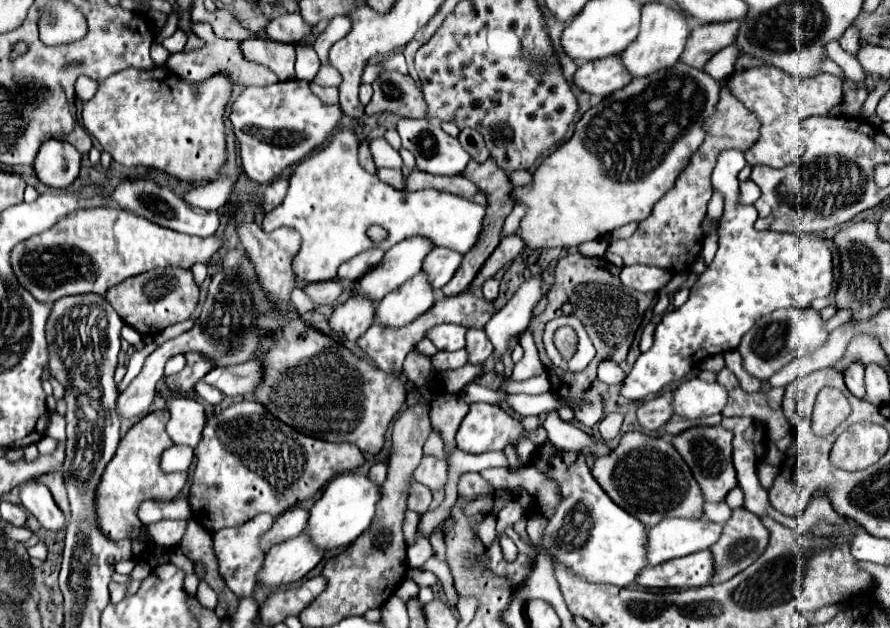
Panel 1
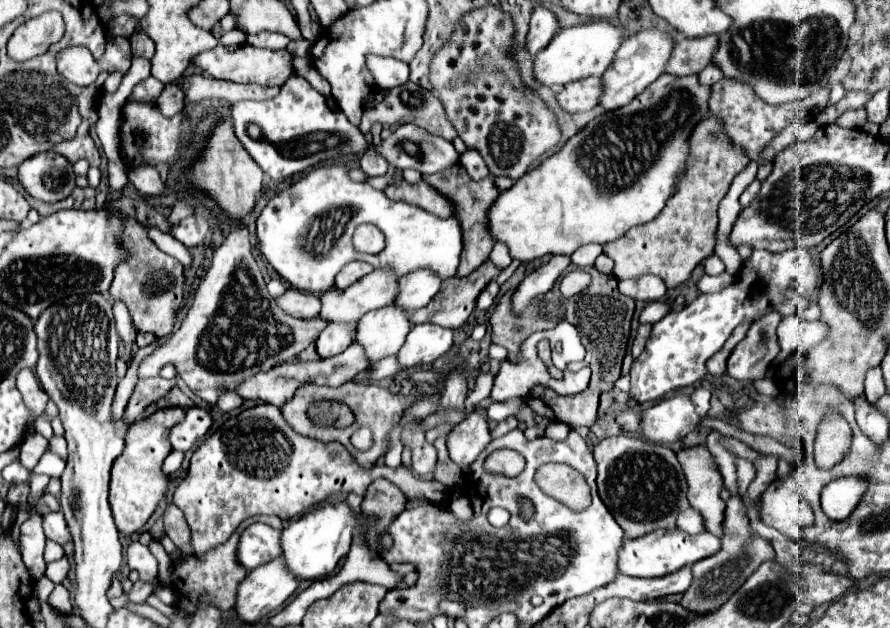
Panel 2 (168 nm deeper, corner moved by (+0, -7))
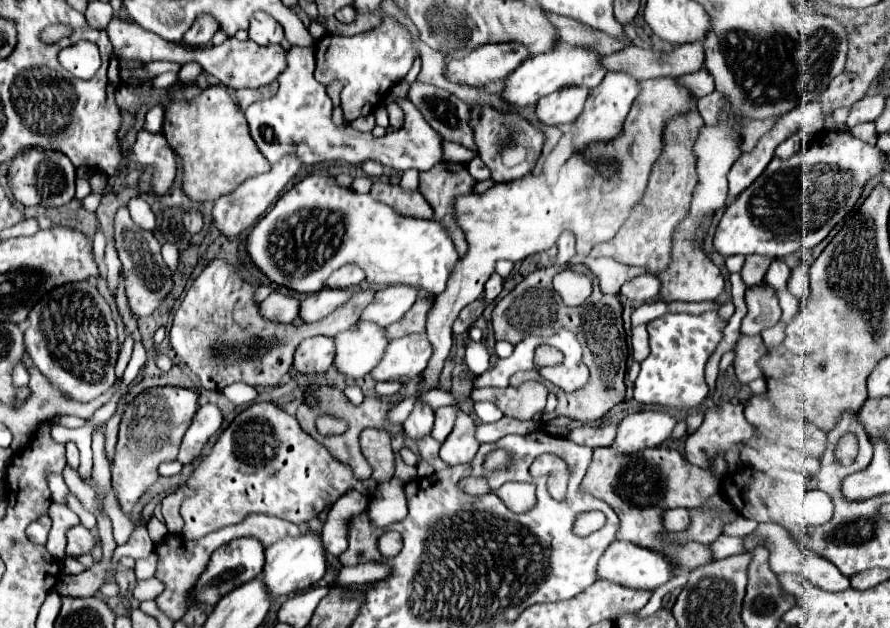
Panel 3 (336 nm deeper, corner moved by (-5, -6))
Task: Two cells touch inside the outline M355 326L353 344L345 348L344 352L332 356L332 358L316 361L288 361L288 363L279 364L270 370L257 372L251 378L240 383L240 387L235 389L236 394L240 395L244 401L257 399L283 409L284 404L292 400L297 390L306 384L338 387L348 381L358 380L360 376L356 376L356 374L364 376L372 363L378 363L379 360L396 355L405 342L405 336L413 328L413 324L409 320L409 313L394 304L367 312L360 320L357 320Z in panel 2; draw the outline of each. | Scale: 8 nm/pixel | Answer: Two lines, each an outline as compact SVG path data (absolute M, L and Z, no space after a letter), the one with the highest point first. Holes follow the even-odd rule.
M394 304L367 312L360 320L357 320L355 326L353 343L360 344L364 349L365 360L369 364L378 363L379 360L396 355L405 342L405 336L413 328L413 324L409 320L409 313Z
M353 343L348 348L345 348L344 352L332 356L332 358L306 362L293 360L288 361L288 363L279 364L270 370L257 372L251 378L243 380L243 383L240 383L240 387L236 388L235 391L244 401L257 399L283 409L284 404L292 400L297 390L306 384L338 387L348 381L358 380L360 376L356 376L356 374L361 374L362 377L370 367L371 364L365 360L364 349L361 348L360 344Z

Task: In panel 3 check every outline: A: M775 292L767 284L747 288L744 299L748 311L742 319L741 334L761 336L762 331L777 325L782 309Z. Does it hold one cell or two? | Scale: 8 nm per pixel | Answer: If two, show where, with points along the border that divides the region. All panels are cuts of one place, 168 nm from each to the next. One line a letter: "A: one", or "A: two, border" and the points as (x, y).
A: one

